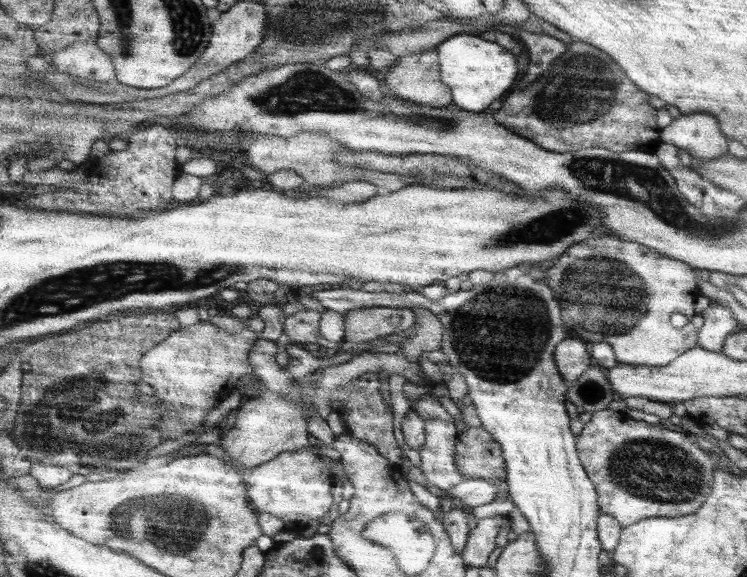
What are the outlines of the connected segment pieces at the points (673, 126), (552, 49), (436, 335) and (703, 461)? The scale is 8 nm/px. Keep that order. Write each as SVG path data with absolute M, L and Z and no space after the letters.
M683 114L683 116L671 120L671 124L667 128L661 128L661 142L663 144L671 144L679 150L685 150L687 154L691 154L697 160L713 160L713 158L727 154L725 140L727 138L721 134L717 120L707 114Z
M533 28L529 30L519 30L517 34L521 38L521 42L527 46L527 50L531 52L531 64L527 70L527 76L523 78L525 84L535 82L541 78L541 74L545 74L545 70L551 68L553 62L557 62L559 56L563 56L565 52L569 52L567 44L561 38L555 36L545 36L545 34L537 34Z
M413 308L417 312L417 320L423 324L423 328L417 332L419 336L413 336L405 346L401 346L411 362L419 362L421 352L433 352L433 350L443 350L443 340L445 340L445 322L433 314L427 308Z
M617 406L595 412L591 422L587 422L583 432L579 434L577 448L581 454L581 464L585 466L585 470L589 470L589 478L593 478L593 484L597 486L603 514L615 516L623 528L629 528L629 524L637 524L639 520L657 516L663 518L693 514L699 508L701 500L707 498L717 466L711 456L699 450L697 444L693 444L689 438L691 434L685 436L663 426L649 426L649 422L645 420L631 420L623 414L623 408Z

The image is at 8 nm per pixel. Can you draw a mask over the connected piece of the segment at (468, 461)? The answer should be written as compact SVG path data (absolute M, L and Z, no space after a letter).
M471 428L459 434L461 474L467 480L487 480L497 486L499 498L509 494L505 482L505 452L503 446L483 428Z

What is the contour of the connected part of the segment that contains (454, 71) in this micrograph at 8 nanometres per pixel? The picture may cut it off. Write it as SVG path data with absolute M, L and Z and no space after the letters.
M459 34L445 44L441 44L441 74L445 84L453 88L453 104L457 108L469 110L471 114L485 114L485 110L497 102L505 100L505 94L519 78L519 56L511 54L499 42L485 40L481 36Z

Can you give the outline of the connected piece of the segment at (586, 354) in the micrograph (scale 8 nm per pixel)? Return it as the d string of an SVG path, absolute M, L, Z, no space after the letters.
M569 336L569 340L563 340L555 352L557 368L567 382L579 380L587 370L595 366L591 344L585 344L583 340L575 338L577 336Z

